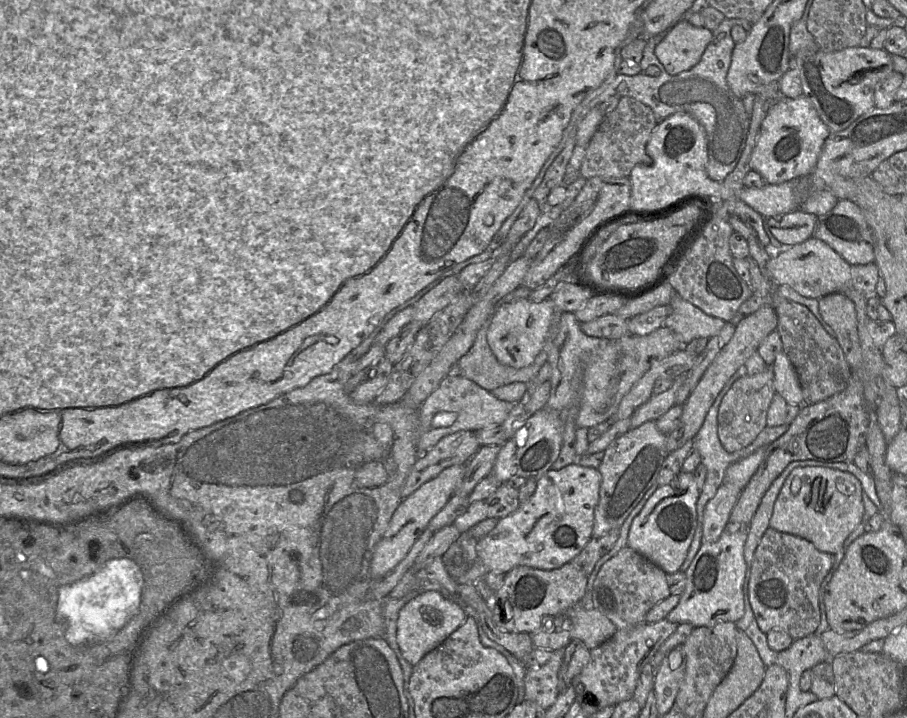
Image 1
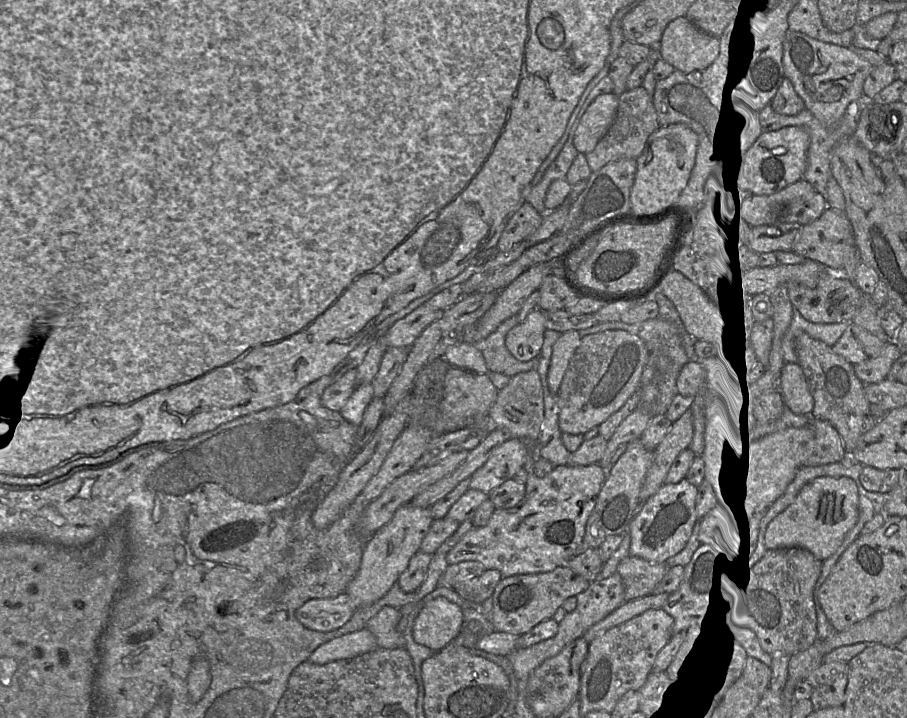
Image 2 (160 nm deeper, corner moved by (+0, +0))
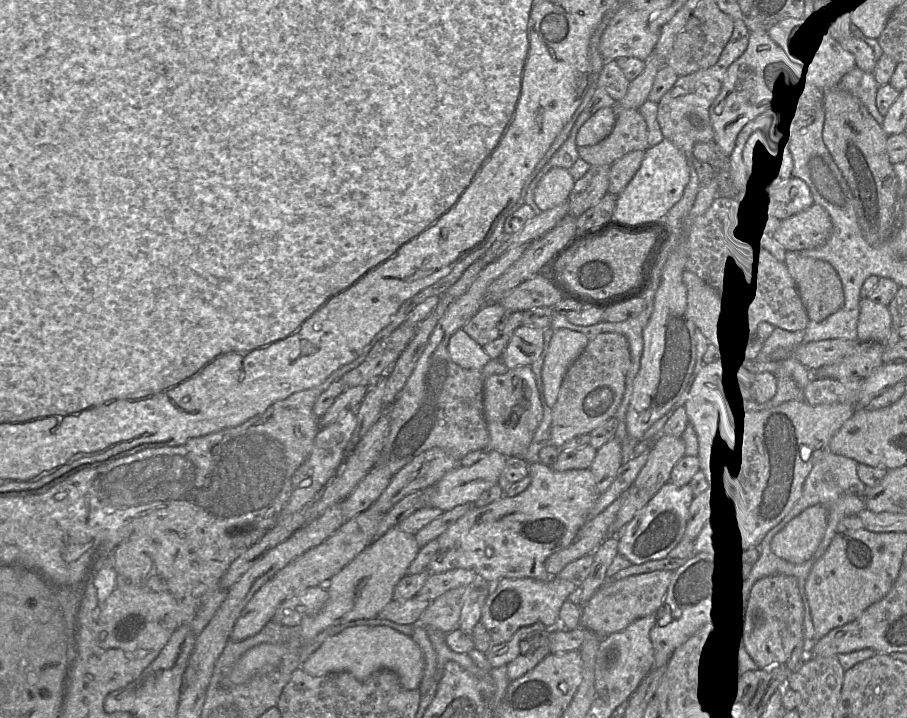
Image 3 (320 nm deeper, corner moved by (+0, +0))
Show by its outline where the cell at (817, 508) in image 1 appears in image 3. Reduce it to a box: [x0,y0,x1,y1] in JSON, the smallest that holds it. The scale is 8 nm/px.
[771,504,827,563]

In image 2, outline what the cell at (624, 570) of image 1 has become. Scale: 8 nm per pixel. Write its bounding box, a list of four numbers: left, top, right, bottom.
[615,557,667,602]

